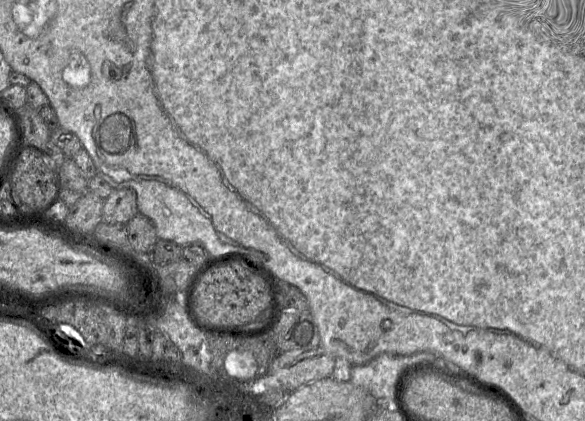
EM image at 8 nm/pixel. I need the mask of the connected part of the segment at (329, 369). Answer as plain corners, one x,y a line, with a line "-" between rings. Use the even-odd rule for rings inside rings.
322,347
305,352
280,352
272,361
268,373
274,376
283,389
293,392
297,388
333,376
336,360

